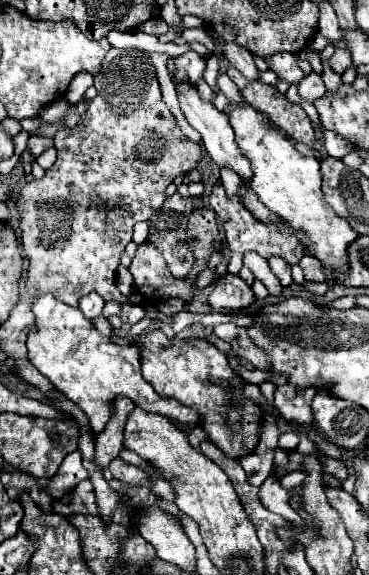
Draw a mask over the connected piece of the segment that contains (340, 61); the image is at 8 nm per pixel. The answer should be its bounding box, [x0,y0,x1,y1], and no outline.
[328,49,352,75]

